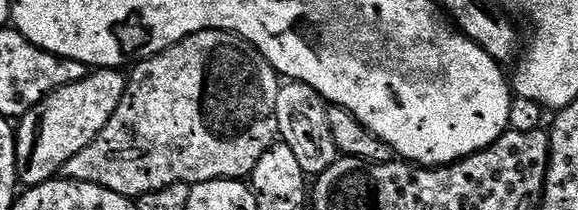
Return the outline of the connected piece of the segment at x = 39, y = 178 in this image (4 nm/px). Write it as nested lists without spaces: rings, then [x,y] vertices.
[[[97,69],[85,79],[75,81],[59,89],[45,100],[40,108],[41,124],[37,127],[37,140],[29,163],[23,167],[23,183],[26,188],[38,187],[48,179],[58,178],[69,161],[83,149],[87,149],[113,122],[113,116],[121,110],[127,99],[125,79],[120,70]]]

